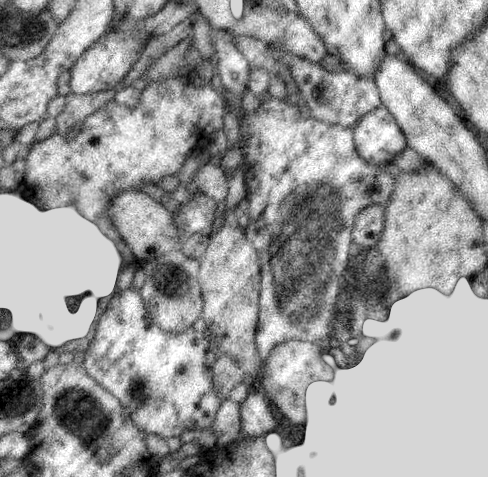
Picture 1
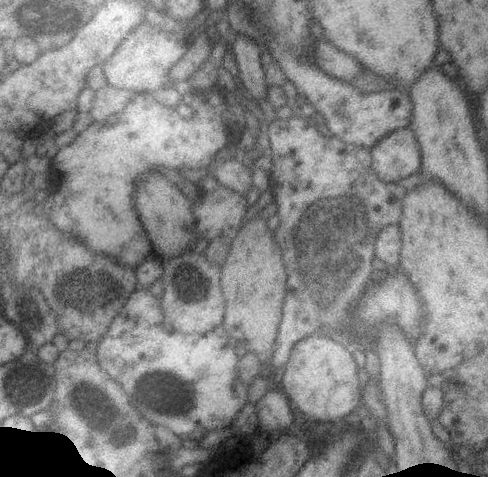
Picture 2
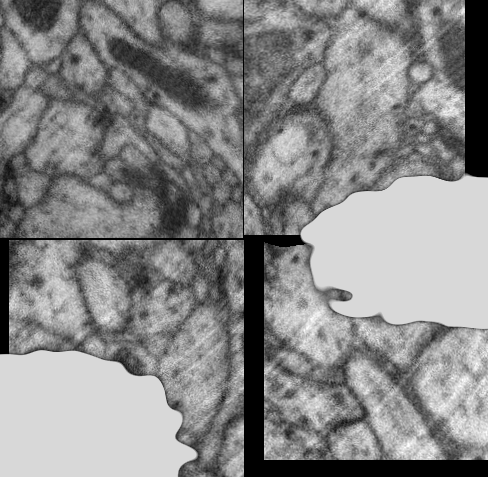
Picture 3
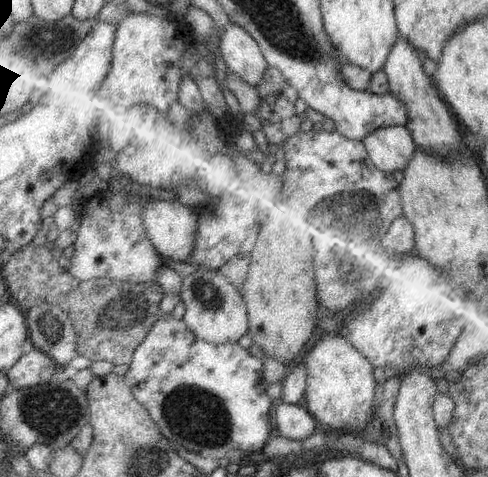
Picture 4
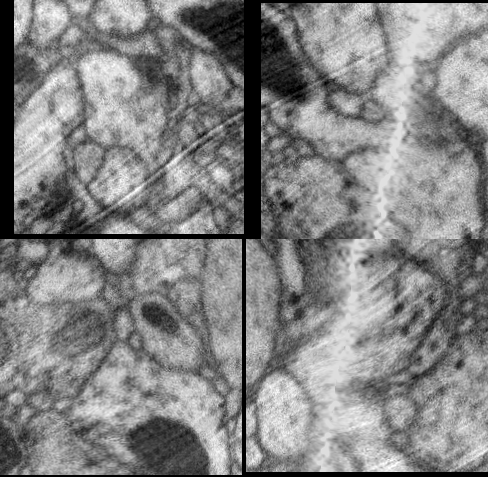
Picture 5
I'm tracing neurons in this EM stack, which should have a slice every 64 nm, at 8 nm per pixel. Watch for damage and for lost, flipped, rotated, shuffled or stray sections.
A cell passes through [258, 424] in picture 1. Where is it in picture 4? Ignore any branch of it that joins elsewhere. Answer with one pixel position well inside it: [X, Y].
[293, 423]

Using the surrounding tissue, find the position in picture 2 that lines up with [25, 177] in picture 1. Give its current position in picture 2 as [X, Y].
[59, 165]

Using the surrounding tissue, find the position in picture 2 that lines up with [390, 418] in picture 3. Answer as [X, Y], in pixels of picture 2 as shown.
[439, 123]

